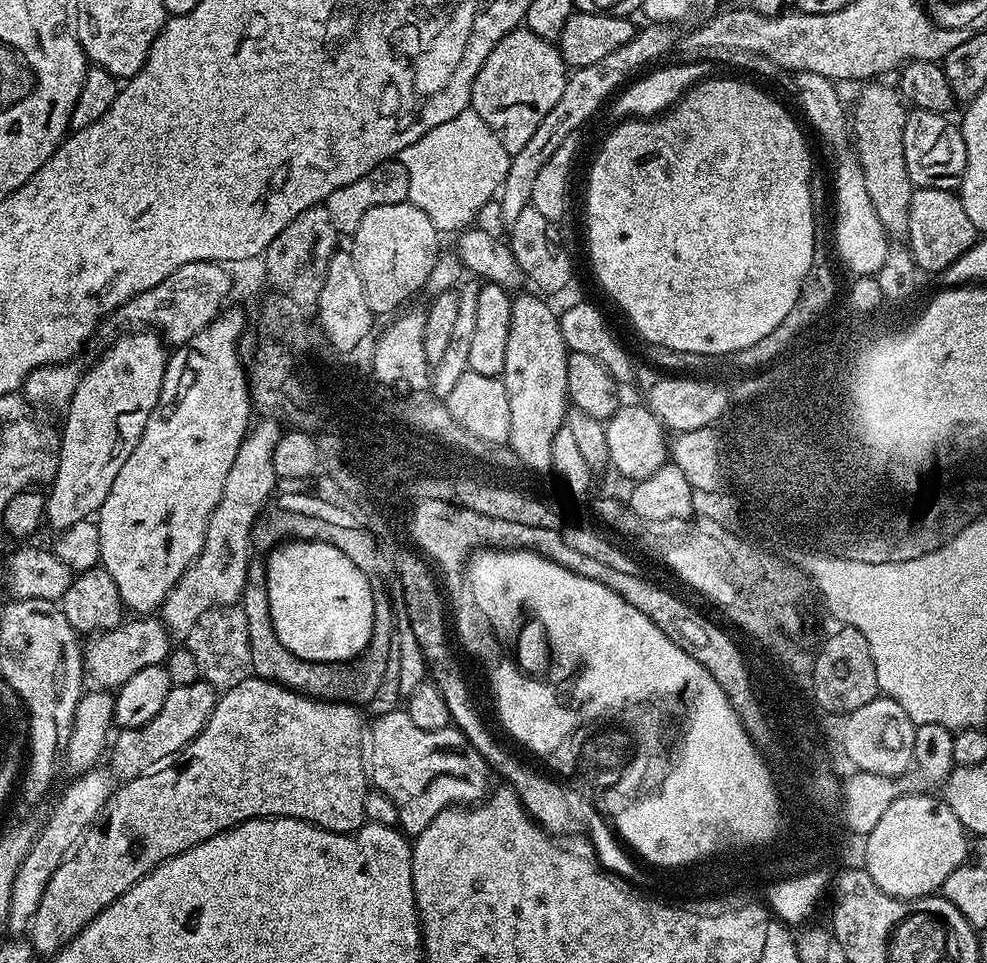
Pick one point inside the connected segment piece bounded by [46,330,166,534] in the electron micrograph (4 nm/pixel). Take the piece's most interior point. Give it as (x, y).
(113, 401)

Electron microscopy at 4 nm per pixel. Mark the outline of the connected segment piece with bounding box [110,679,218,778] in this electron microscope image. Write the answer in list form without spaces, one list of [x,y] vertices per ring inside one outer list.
[[[198,679],[192,685],[173,687],[166,702],[162,702],[162,710],[150,718],[150,722],[141,728],[125,728],[115,733],[110,748],[110,767],[113,773],[120,778],[142,776],[183,752],[185,746],[206,726],[217,699],[217,689],[204,679]]]

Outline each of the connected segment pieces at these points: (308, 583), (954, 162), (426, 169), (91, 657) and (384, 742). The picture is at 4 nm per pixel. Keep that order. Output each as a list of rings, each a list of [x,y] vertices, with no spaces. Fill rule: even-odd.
[[[324,541],[284,542],[267,554],[270,616],[274,630],[286,649],[300,659],[316,664],[351,662],[363,653],[374,626],[374,591],[370,576],[354,564],[340,549]]]
[[[916,108],[909,111],[904,123],[902,146],[906,154],[906,174],[916,188],[933,188],[947,192],[959,189],[966,170],[966,144],[959,127],[948,121],[943,112]]]
[[[469,110],[442,122],[442,126],[434,126],[418,142],[410,142],[398,159],[410,178],[410,203],[434,222],[437,232],[456,234],[469,227],[478,210],[503,188],[510,157],[498,142],[498,134]]]
[[[148,614],[143,618],[125,619],[117,628],[109,632],[93,635],[92,640],[83,645],[84,667],[87,675],[97,680],[99,687],[104,690],[115,690],[122,687],[138,670],[146,670],[146,666],[164,664],[170,651],[170,633],[163,619]]]
[[[404,710],[382,714],[371,721],[366,732],[366,771],[371,787],[398,806],[403,831],[412,838],[420,836],[442,810],[483,801],[490,777],[482,754],[470,746],[459,728],[422,730],[414,726]]]

